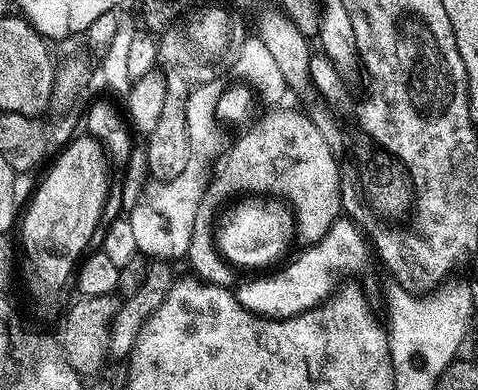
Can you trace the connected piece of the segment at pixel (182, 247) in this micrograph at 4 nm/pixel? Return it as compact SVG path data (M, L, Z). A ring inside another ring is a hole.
M192 157L183 173L167 183L150 180L138 195L127 218L131 223L137 250L140 254L161 261L181 260L188 254L195 213L205 191L207 175L199 157Z

